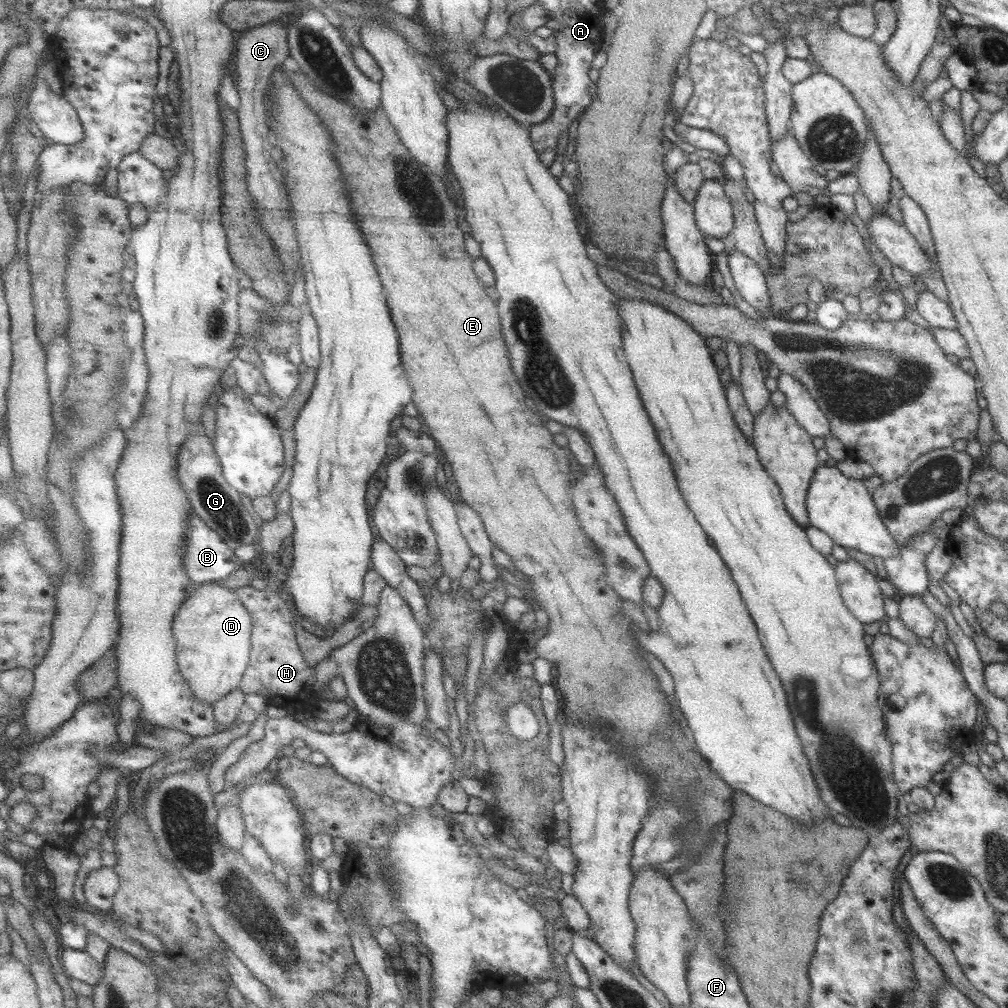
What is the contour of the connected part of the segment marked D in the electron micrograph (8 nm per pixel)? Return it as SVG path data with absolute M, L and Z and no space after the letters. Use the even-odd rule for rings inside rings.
M209 581L196 585L196 591L178 611L173 630L185 680L202 701L213 705L241 686L254 647L254 620L241 602L237 589Z

